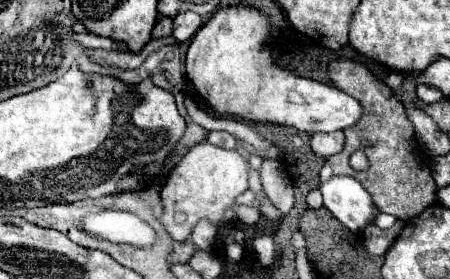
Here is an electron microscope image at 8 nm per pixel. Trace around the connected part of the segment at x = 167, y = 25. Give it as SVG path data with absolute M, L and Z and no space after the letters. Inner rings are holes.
M158 17L154 31L152 31L152 39L162 39L162 37L170 37L172 35L172 19L170 17Z

